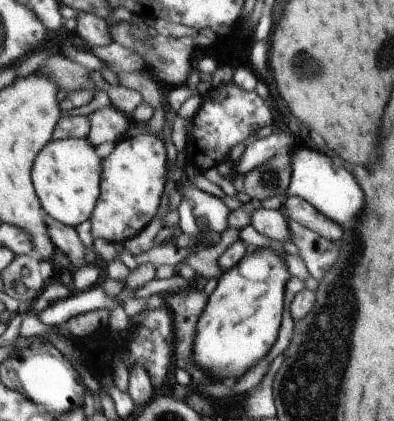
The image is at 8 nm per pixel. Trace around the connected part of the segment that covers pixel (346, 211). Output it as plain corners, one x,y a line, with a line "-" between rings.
292,148
288,153
291,157
291,168
293,168
291,194
304,198
329,220
339,224
351,222
357,218
357,214
361,214
365,194
361,186
357,186
355,176
347,168
341,170
341,166
337,166
329,156
325,158
325,154
319,150

